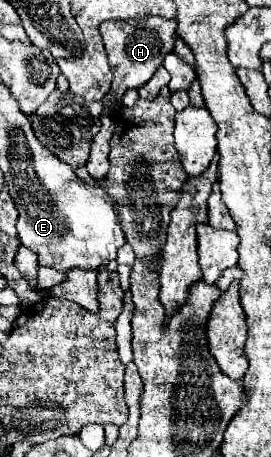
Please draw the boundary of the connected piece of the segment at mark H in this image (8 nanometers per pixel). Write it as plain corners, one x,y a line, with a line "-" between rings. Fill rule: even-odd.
143,17
143,19
125,19
125,21
101,23
103,45
105,45
109,65
113,71
111,91
105,97
107,107
121,105
121,97
127,89
139,89
163,65
165,55
169,55
173,51
175,25
177,23
173,19
163,19
163,17

